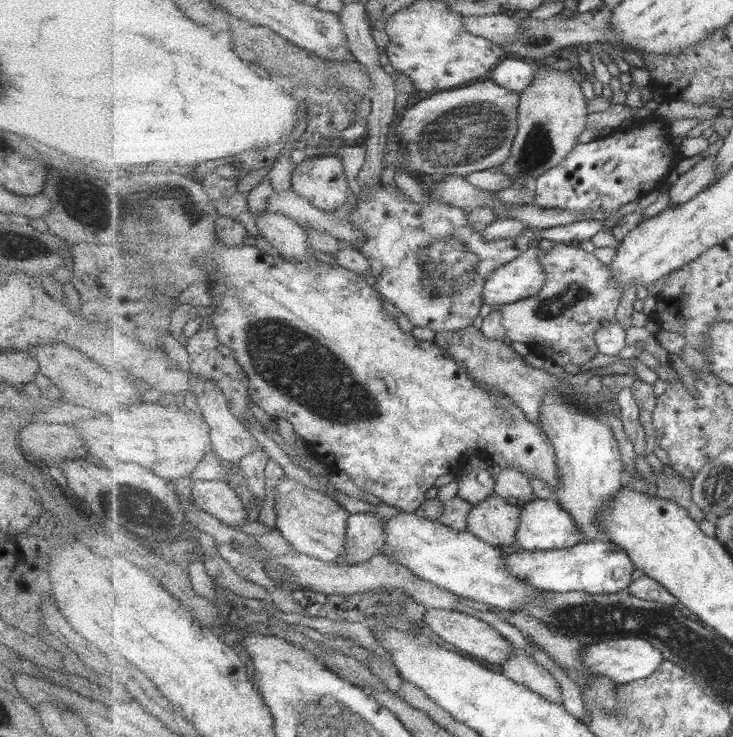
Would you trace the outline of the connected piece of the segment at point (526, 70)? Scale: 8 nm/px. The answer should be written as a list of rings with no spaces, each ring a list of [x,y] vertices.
[[[504,58],[491,71],[491,78],[499,86],[503,86],[515,94],[520,94],[531,84],[536,66],[537,62],[531,65],[526,62],[520,62],[519,60]]]

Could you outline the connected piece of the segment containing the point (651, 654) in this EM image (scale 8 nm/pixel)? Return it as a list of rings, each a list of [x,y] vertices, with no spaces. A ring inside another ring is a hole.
[[[625,637],[586,646],[584,666],[580,671],[586,675],[601,675],[613,679],[619,685],[626,685],[653,676],[665,660],[664,652],[647,639]]]

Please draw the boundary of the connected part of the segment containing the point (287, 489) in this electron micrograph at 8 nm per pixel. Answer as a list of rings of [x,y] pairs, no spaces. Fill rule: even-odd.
[[[285,476],[280,480],[275,492],[275,497],[271,500],[276,505],[275,510],[277,511],[275,527],[294,550],[327,564],[330,562],[343,564],[346,554],[348,554],[348,520],[351,516],[343,505],[335,498],[327,496],[321,491],[311,490]]]

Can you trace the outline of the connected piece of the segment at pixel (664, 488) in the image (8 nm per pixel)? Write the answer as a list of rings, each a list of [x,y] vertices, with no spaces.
[[[668,462],[661,470],[653,469],[656,475],[657,497],[671,499],[685,507],[700,523],[705,520],[704,510],[694,501],[692,481],[681,476]]]

